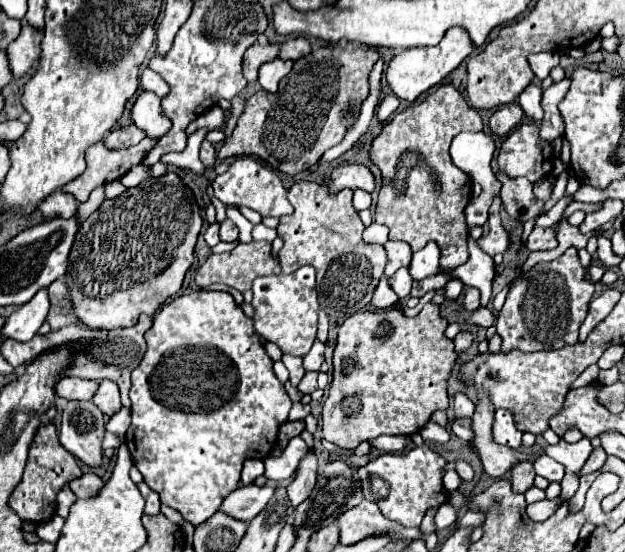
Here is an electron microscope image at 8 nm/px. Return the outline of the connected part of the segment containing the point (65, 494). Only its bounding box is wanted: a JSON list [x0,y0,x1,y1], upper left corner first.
[56,483,76,519]

